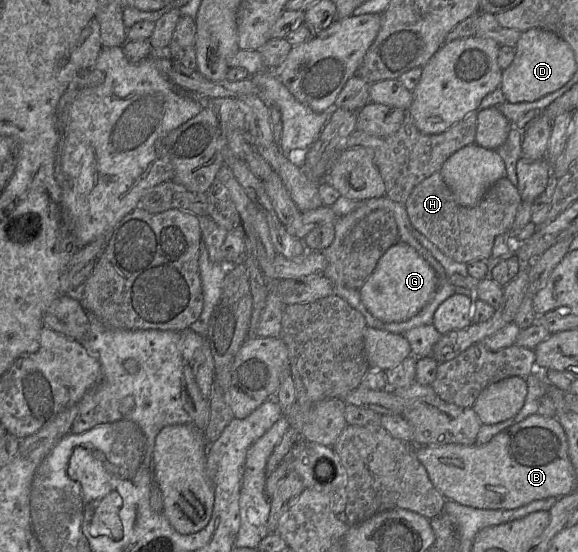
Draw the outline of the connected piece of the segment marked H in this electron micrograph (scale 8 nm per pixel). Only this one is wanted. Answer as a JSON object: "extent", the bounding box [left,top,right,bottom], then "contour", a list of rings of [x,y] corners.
{"extent":[403,171,522,262],"contour":[[[440,171],[419,183],[403,203],[411,224],[445,255],[457,262],[488,260],[497,236],[509,232],[522,202],[517,186],[508,177],[497,180],[480,203],[465,207],[457,203]]]}

